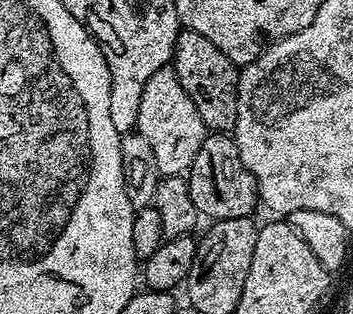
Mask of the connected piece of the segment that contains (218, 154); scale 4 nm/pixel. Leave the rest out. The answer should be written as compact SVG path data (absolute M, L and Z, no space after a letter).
M208 132L186 178L195 210L204 218L211 217L212 222L251 217L255 205L260 204L255 176L251 174L249 167L245 167L245 163L241 163L235 138L227 133Z

